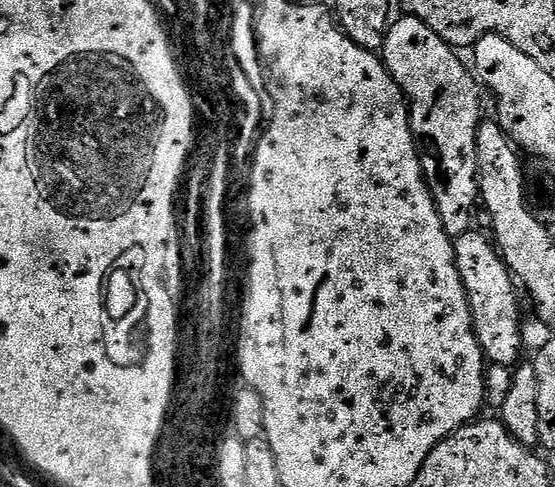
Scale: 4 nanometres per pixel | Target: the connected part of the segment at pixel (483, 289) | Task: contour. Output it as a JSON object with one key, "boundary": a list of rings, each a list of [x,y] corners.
{"boundary":[[[463,232],[454,240],[454,261],[470,303],[474,333],[482,347],[482,355],[490,364],[514,366],[522,352],[522,308],[514,293],[516,280],[497,247],[482,232]]]}

